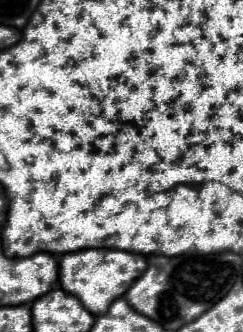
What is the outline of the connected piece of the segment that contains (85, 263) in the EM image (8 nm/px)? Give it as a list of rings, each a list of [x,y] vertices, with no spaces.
[[[80,250],[70,252],[60,258],[60,286],[66,288],[72,296],[78,296],[82,300],[82,306],[88,312],[94,312],[94,316],[100,316],[110,308],[110,304],[124,296],[128,286],[146,270],[146,258],[142,254],[124,252],[124,250]]]

